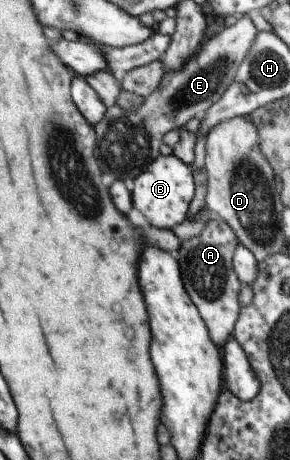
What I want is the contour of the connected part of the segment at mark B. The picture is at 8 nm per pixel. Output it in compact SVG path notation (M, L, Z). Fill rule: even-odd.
M173 153L167 156L160 154L139 176L134 178L132 202L149 224L172 230L174 226L188 218L195 194L196 181L193 165L185 164Z

